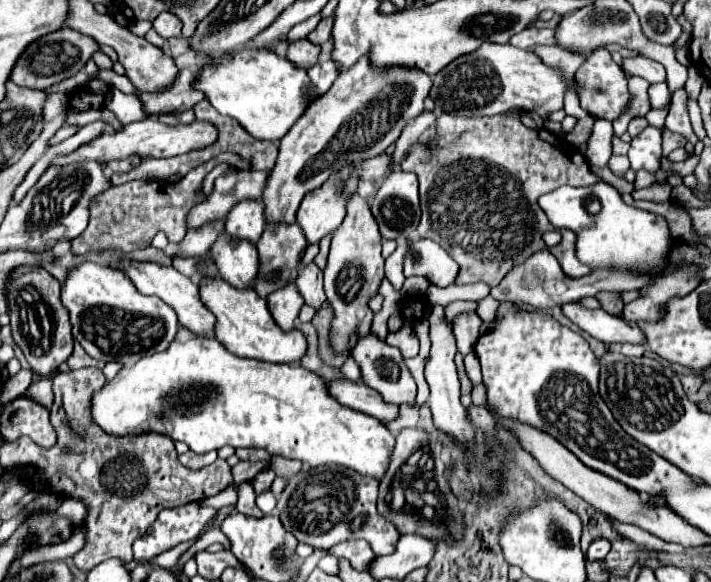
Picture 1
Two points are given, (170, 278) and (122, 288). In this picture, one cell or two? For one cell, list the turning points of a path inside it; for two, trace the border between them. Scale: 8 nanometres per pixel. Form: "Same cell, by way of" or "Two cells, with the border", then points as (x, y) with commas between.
Two cells, with the border (115, 266), (131, 278), (133, 285), (137, 287), (139, 293), (158, 297), (167, 305), (170, 305), (175, 310), (175, 313), (177, 313), (180, 326)

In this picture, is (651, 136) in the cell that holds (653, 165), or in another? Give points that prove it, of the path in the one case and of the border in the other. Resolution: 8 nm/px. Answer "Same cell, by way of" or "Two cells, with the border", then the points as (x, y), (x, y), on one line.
Same cell, by way of (647, 157)

